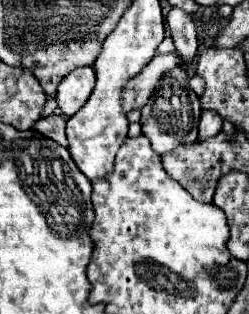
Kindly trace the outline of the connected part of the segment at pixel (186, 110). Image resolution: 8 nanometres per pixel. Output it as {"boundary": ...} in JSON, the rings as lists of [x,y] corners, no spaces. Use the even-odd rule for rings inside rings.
{"boundary":[[[173,68],[157,84],[155,94],[141,108],[141,130],[151,140],[151,146],[157,154],[175,150],[179,144],[191,144],[197,140],[197,124],[201,118],[199,96],[191,92],[189,76],[183,68]]]}

